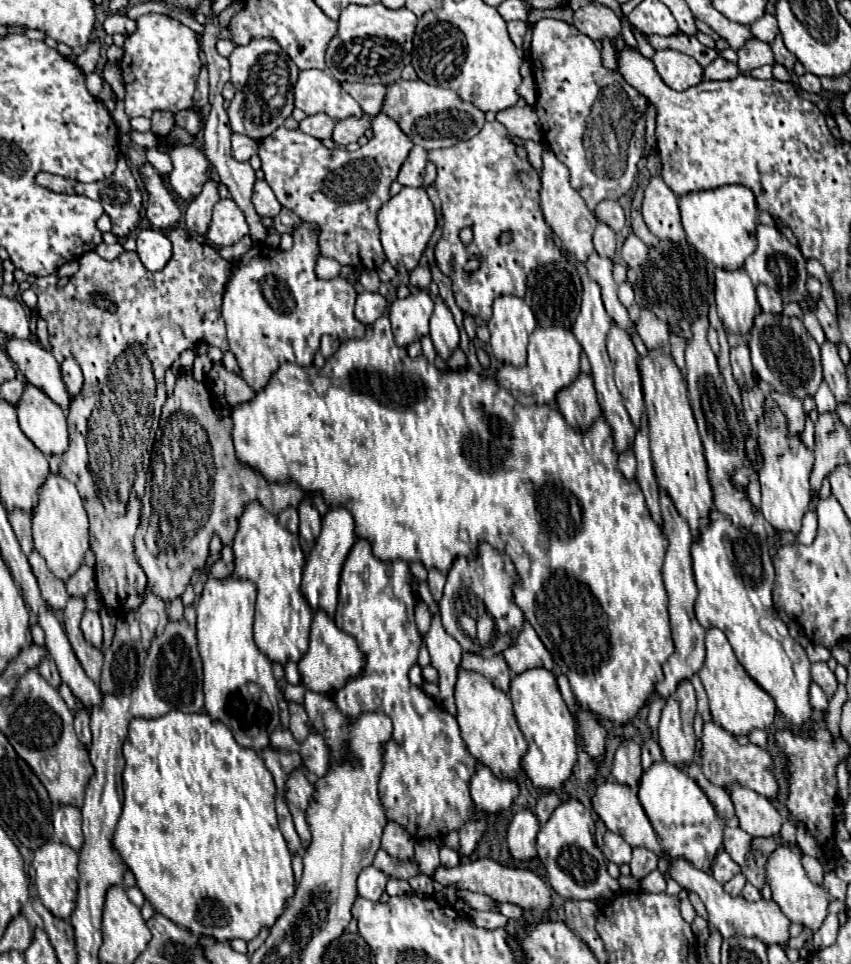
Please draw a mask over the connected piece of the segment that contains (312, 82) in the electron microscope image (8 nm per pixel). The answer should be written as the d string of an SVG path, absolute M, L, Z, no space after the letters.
M322 69L300 71L294 85L294 105L306 115L326 113L334 121L348 115L362 115L360 105L356 105L356 101L344 93L342 85Z

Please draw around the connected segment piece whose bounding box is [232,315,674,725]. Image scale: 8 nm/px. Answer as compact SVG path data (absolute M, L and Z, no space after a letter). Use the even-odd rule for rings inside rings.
M382 315L380 319L376 319L366 327L366 335L362 339L344 341L336 351L336 355L330 357L330 361L326 361L322 369L284 363L274 373L266 389L258 391L250 403L234 407L232 435L236 457L246 465L256 467L264 477L268 477L268 481L296 481L298 485L302 485L304 491L308 491L308 495L320 491L328 505L342 505L348 511L352 511L356 521L356 535L368 539L372 545L372 553L376 553L376 557L380 557L382 561L394 559L402 559L408 563L420 561L426 569L436 567L442 573L448 573L458 555L470 559L474 557L476 549L482 543L488 543L496 551L508 555L518 575L518 581L512 589L514 601L524 613L524 617L530 621L534 631L538 633L544 647L552 653L552 657L556 657L566 665L568 681L580 707L584 707L602 721L624 725L640 711L646 699L654 693L654 683L662 677L662 663L674 653L668 621L668 597L662 583L662 563L668 549L668 539L662 527L652 519L638 481L626 479L618 471L618 453L614 451L612 427L604 417L598 417L588 429L574 429L564 421L564 417L554 405L526 407L520 405L508 391L504 393L494 391L504 391L494 377L484 377L470 368L453 371L452 374L442 373L428 359L410 359L406 349L396 345L390 321L386 315ZM318 375L330 379L330 387L324 395L320 395L312 383ZM488 449L498 453L496 459L498 463L494 461L494 465L490 467L488 467ZM482 451L486 453L484 463L480 463Z

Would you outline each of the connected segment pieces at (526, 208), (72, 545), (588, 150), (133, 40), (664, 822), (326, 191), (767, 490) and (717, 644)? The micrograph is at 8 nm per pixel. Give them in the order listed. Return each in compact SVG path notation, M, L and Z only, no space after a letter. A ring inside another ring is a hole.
M498 121L486 123L482 131L468 141L460 141L448 149L428 151L428 161L438 169L434 185L444 215L442 237L436 243L436 263L440 271L452 279L458 307L472 317L488 321L492 317L492 301L498 295L524 297L530 271L562 259L538 205L538 171L532 167L530 159L520 159L516 155L514 141ZM464 227L474 231L470 245L464 245L458 237ZM506 229L512 231L514 241L500 245L498 237ZM470 255L480 255L482 263L476 273L466 275L464 265Z
M48 475L48 479L38 489L38 505L32 515L34 549L46 559L50 571L66 581L78 571L88 549L88 517L76 487L62 475Z
M542 19L534 25L530 59L538 85L534 109L544 133L550 133L550 141L546 141L548 147L570 169L570 185L580 193L590 211L594 211L600 201L616 201L626 195L646 147L644 113L648 99L628 85L618 71L610 71L602 65L600 51L590 37L562 21ZM590 115L594 123L598 123L598 135L584 135Z
M146 13L138 17L136 31L126 37L124 57L120 61L126 85L126 115L132 119L140 115L152 117L156 109L172 113L190 109L200 67L198 33L168 15Z
M664 759L654 763L648 771L644 771L640 779L638 797L652 823L652 829L660 839L660 845L672 857L684 857L696 869L708 873L718 849L722 847L726 819L718 815L716 807L706 797L704 789L692 777L688 777L680 767Z
M384 113L372 119L372 131L374 137L366 145L348 151L346 147L326 149L318 139L300 129L288 131L280 127L260 141L258 151L264 177L276 199L304 221L312 221L320 227L322 255L332 257L342 265L352 265L358 271L378 269L386 259L380 245L376 215L390 199L390 183L396 179L400 165L414 147L396 121Z
M760 421L760 449L764 453L764 463L758 473L762 487L762 515L776 531L798 533L810 501L812 451L808 451L802 441L788 441L780 421Z
M720 629L706 631L706 661L698 675L708 693L714 723L724 727L730 735L734 737L748 735L752 729L768 729L774 723L776 717L774 699L764 689L760 689L760 685L754 679L750 679L750 675L738 663L726 635Z

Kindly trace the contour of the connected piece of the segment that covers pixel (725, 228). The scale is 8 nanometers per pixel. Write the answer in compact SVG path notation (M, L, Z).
M724 185L720 189L696 191L680 197L680 215L688 241L716 267L734 271L756 251L758 207L754 193L744 185Z

